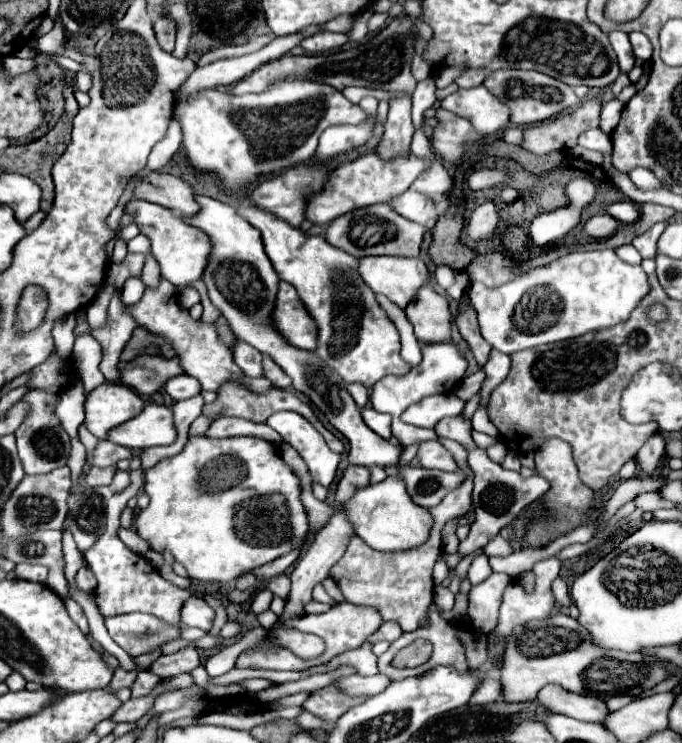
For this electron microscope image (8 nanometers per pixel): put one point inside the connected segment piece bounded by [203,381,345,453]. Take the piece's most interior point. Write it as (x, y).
(234, 399)

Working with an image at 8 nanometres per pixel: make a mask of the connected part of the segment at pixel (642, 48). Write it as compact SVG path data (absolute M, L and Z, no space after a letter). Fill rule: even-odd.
M629 33L629 39L631 39L631 45L633 45L633 53L639 61L647 63L651 59L651 41L643 35L643 33Z

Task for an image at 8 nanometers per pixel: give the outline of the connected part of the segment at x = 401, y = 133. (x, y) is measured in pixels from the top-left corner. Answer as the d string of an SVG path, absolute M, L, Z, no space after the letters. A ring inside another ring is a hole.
M395 97L393 101L389 101L389 115L385 123L385 133L381 137L379 155L383 159L391 159L397 153L409 151L411 137L413 137L411 97Z

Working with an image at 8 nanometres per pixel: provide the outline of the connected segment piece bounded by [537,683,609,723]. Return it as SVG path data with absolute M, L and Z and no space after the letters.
M557 683L543 687L537 693L537 701L551 713L569 715L579 721L601 723L609 713L605 701L601 701L599 697L585 693L569 693L567 689L561 689L561 685Z

